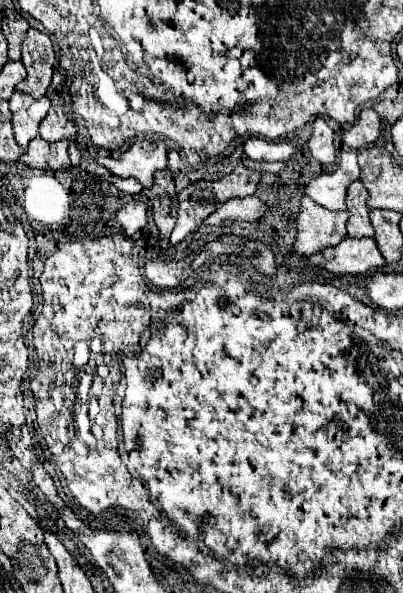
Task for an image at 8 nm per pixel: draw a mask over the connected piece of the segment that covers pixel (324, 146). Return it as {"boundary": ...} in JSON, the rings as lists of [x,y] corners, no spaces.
{"boundary":[[[316,118],[314,120],[314,128],[312,128],[312,136],[308,142],[310,154],[322,162],[322,164],[334,164],[336,158],[336,150],[334,150],[334,132],[330,130],[330,126],[326,124],[324,118]]]}

